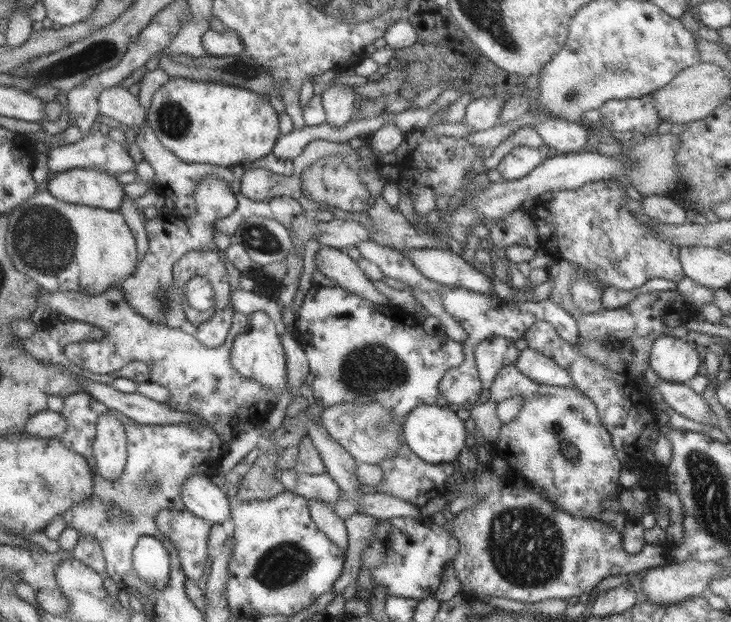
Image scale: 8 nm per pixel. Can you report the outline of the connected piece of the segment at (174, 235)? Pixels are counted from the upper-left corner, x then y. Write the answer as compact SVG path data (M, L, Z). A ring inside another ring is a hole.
M206 176L202 178L194 189L195 206L197 214L184 217L182 224L176 226L160 226L158 216L152 220L146 220L145 227L148 237L148 252L144 258L137 262L137 270L133 275L126 278L120 287L123 290L126 301L152 323L168 326L173 329L180 329L188 334L192 334L196 340L200 340L208 348L216 348L224 344L227 334L232 326L234 318L234 308L232 303L228 303L224 309L216 310L216 313L207 321L194 326L188 321L183 308L183 296L180 296L178 287L174 285L173 266L180 260L186 252L190 250L211 250L217 252L224 260L227 272L229 273L229 284L231 292L241 289L240 280L242 274L240 270L226 257L226 253L214 243L215 223L223 217L231 217L232 212L238 207L238 198L233 192L230 184L226 180L221 180L216 176Z

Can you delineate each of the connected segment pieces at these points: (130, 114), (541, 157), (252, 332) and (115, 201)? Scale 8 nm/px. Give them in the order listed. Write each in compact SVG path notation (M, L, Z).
M127 83L102 90L98 96L99 114L118 120L138 131L147 120L148 109L128 91Z
M546 144L539 148L518 146L506 155L497 170L500 171L503 181L519 180L530 174L552 154L552 150Z
M258 310L248 315L249 328L240 332L234 339L230 360L232 368L246 380L256 380L268 388L274 390L278 398L280 394L286 392L286 355L279 328L276 322L270 318L270 315L263 310Z
M74 168L51 174L43 189L69 204L112 211L118 211L125 198L125 190L116 175L94 169Z

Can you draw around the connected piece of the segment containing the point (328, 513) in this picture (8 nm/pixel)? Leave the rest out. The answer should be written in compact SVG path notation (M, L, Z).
M309 500L308 507L318 530L324 532L334 544L338 544L338 548L347 550L348 532L345 520L334 512L333 504L322 500Z

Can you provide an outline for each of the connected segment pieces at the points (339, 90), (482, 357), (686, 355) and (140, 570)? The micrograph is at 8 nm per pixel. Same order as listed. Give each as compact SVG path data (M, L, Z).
M328 84L321 95L327 123L334 128L342 128L354 116L356 90L343 84Z
M494 336L478 342L474 350L478 377L482 380L480 398L476 405L487 402L491 398L491 388L498 371L506 365L516 364L520 350L513 340Z
M662 335L652 345L649 364L658 378L687 383L698 374L698 367L703 364L696 346L684 338Z
M144 535L138 539L132 553L134 568L142 582L162 590L168 583L168 564L160 539Z

